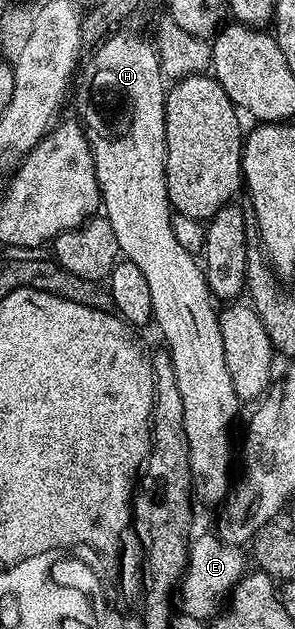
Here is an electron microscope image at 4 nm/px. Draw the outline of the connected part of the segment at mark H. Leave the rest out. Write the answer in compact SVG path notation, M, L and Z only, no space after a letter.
M115 33L110 35L108 38L102 40L101 43L97 44L93 48L94 51L90 55L90 60L86 63L86 75L79 74L76 79L76 87L78 83L78 92L74 95L74 107L78 110L77 118L80 120L82 125L82 130L86 133L86 139L90 143L90 148L94 154L94 168L96 169L96 177L98 178L98 189L100 192L100 203L104 208L104 217L112 225L112 233L116 233L116 241L118 242L118 250L121 252L125 258L131 259L138 268L140 268L140 273L144 273L144 278L148 280L148 290L152 292L152 309L154 310L153 322L158 323L158 327L162 330L162 335L166 338L166 343L164 343L165 350L170 352L170 360L172 361L172 369L176 373L176 385L180 388L180 397L182 398L184 405L184 430L188 437L188 461L191 463L191 477L193 479L193 494L198 495L211 495L212 498L218 499L217 501L225 500L231 486L232 486L232 475L230 479L230 426L234 423L234 418L238 415L238 406L240 406L240 400L236 389L232 389L232 377L228 373L228 365L224 365L224 337L220 337L220 325L218 324L218 311L216 310L215 300L212 298L208 285L206 284L206 273L205 270L200 266L199 260L195 258L193 254L190 254L188 249L180 245L180 242L176 239L176 233L173 232L173 221L172 208L170 205L170 198L168 197L168 189L166 188L166 92L168 90L167 80L162 74L162 66L158 63L158 52L154 50L153 46L149 42L142 43L142 39L138 35L121 35L121 33Z

